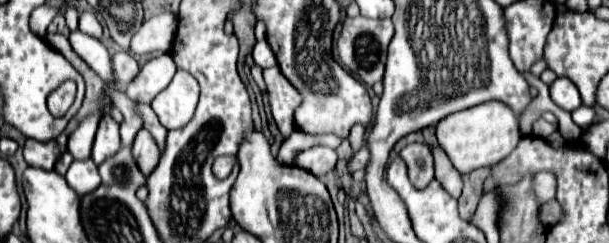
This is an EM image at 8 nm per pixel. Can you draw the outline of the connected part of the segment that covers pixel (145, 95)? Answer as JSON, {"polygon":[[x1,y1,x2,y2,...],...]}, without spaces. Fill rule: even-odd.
{"polygon":[[169,53,151,59,127,85,127,97,137,103,151,103,173,79,177,65]]}

